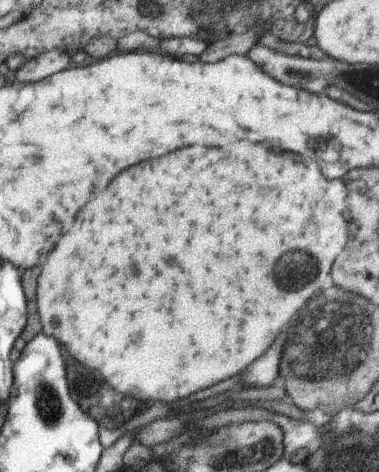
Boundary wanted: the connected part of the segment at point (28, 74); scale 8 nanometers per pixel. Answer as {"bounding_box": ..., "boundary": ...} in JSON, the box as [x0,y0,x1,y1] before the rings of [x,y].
{"bounding_box":[17,49,69,82],"boundary":[[[51,49],[38,54],[32,59],[25,60],[23,65],[17,70],[17,80],[19,82],[37,82],[53,72],[61,72],[69,66],[69,56],[61,49]]]}

